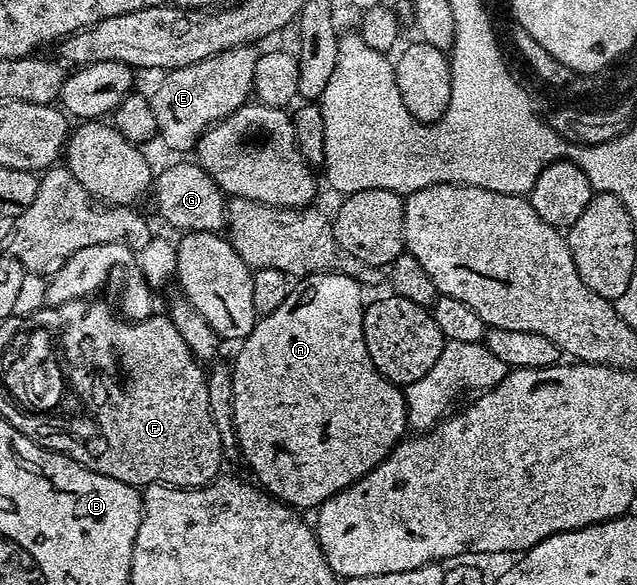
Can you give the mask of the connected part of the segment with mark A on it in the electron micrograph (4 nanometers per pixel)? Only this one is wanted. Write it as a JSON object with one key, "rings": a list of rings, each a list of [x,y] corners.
{"rings":[[[317,272],[311,276],[301,277],[301,279],[291,287],[288,298],[284,298],[284,302],[280,302],[280,307],[276,310],[272,310],[272,314],[268,314],[267,316],[254,321],[252,334],[248,334],[246,339],[241,341],[239,348],[242,349],[239,350],[238,357],[236,357],[235,360],[232,360],[232,371],[234,374],[234,432],[238,435],[238,450],[241,459],[246,459],[247,466],[254,471],[255,478],[253,477],[253,479],[257,481],[265,491],[269,492],[271,496],[275,496],[276,499],[281,500],[283,504],[289,504],[290,507],[295,510],[306,510],[302,508],[310,508],[310,510],[317,509],[319,504],[322,504],[328,498],[332,498],[340,490],[352,486],[360,478],[364,478],[364,474],[368,474],[377,466],[377,464],[384,462],[386,455],[388,455],[390,451],[403,440],[408,432],[408,425],[406,423],[405,391],[403,391],[399,385],[393,384],[388,378],[384,378],[384,374],[380,374],[380,370],[376,370],[376,366],[368,354],[368,346],[364,342],[364,322],[362,321],[364,299],[362,300],[362,292],[364,292],[363,285],[359,284],[357,280],[353,280],[352,277],[344,275],[343,272]]]}

